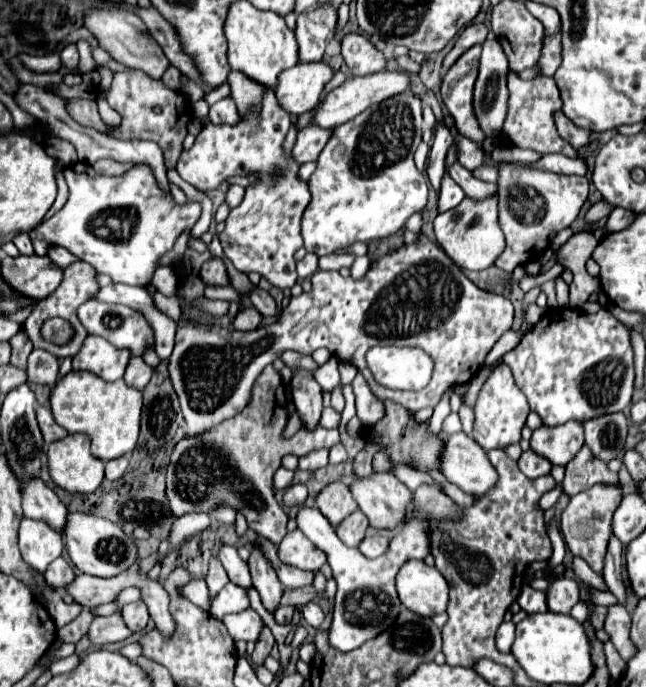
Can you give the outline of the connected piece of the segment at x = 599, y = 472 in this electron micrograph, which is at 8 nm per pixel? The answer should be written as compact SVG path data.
M583 446L575 458L565 466L563 492L570 497L591 488L597 482L617 482L617 474L609 472L605 462L593 458L591 450Z

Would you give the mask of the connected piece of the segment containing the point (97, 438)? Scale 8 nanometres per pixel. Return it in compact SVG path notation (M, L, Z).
M69 372L51 390L49 406L59 426L67 432L81 432L91 436L91 452L103 462L129 456L139 438L139 416L141 416L141 390L127 386L123 380L105 382L93 372Z

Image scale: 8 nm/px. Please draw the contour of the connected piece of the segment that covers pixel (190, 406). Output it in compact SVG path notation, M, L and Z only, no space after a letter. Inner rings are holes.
M425 236L413 246L403 246L397 254L389 254L389 258L377 260L363 280L343 278L339 272L329 270L317 270L311 276L311 290L303 292L297 298L291 298L289 306L279 312L277 320L273 324L261 326L253 332L237 332L223 326L187 326L187 322L177 324L175 334L175 348L169 358L169 374L173 388L179 396L179 404L187 422L187 434L201 434L209 430L209 426L237 416L245 406L251 402L251 388L257 380L257 374L267 364L273 364L283 350L295 350L299 354L313 354L317 348L327 348L337 360L349 362L357 366L357 370L365 376L367 384L371 386L373 394L379 400L391 400L411 414L433 408L441 400L443 392L447 388L467 384L483 366L483 360L487 352L493 348L493 344L511 328L513 324L513 304L505 296L497 296L491 292L485 292L477 288L469 278L465 278L459 270L459 266L435 244L429 242ZM379 344L409 344L409 346L421 346L433 360L435 360L435 372L429 382L429 386L423 388L423 394L409 394L399 390L385 390L381 388L369 368L365 366L365 352L369 346Z

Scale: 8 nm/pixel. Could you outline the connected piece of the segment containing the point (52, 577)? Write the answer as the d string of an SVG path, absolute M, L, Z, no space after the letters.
M63 556L55 558L55 560L47 566L47 570L45 570L45 580L47 580L49 584L53 584L55 588L67 586L73 578L75 578L75 574L73 574L71 566L67 564L67 560L65 560Z

